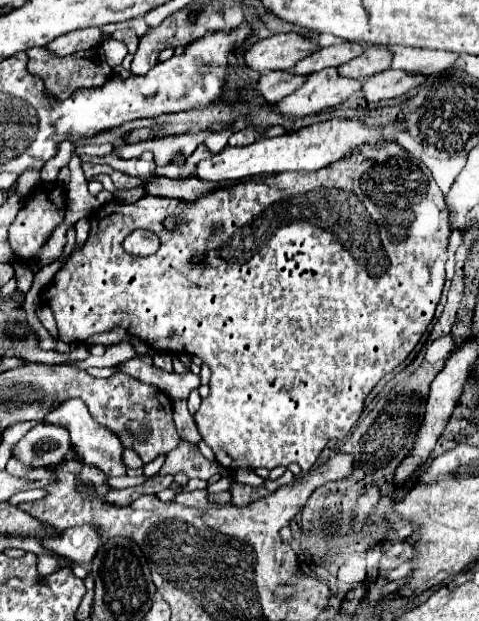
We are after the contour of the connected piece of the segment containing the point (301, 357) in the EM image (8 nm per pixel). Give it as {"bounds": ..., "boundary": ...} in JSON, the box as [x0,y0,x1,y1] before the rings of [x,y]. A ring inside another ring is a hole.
{"bounds":[40,143,450,471],"boundary":[[[384,143],[384,147],[364,147],[360,155],[352,155],[352,159],[344,159],[340,163],[332,163],[332,167],[324,167],[318,171],[288,171],[272,177],[256,177],[250,181],[242,181],[234,187],[216,189],[196,203],[188,203],[182,199],[170,197],[152,197],[146,195],[136,203],[110,201],[96,209],[90,217],[90,235],[80,253],[74,253],[66,265],[58,269],[52,277],[50,285],[40,293],[42,303],[46,303],[56,319],[60,339],[68,345],[76,341],[86,341],[94,333],[102,333],[120,325],[132,337],[144,339],[152,349],[164,353],[190,353],[198,355],[212,369],[210,379],[210,395],[202,399],[200,409],[194,415],[198,431],[206,445],[214,451],[216,461],[226,469],[256,469],[256,467],[288,467],[290,463],[298,463],[302,471],[310,471],[320,451],[326,447],[330,439],[344,439],[348,431],[358,421],[364,401],[376,383],[390,371],[394,371],[416,347],[422,333],[428,329],[434,309],[440,301],[442,287],[446,281],[446,261],[448,261],[448,243],[450,243],[450,213],[444,201],[444,193],[436,185],[430,169],[416,157],[412,157],[404,147],[396,143]],[[176,215],[176,231],[166,231],[162,227],[164,217]],[[134,229],[154,231],[160,239],[160,247],[156,253],[142,257],[124,251],[122,241]],[[202,255],[204,261],[194,263],[192,257]]]}

